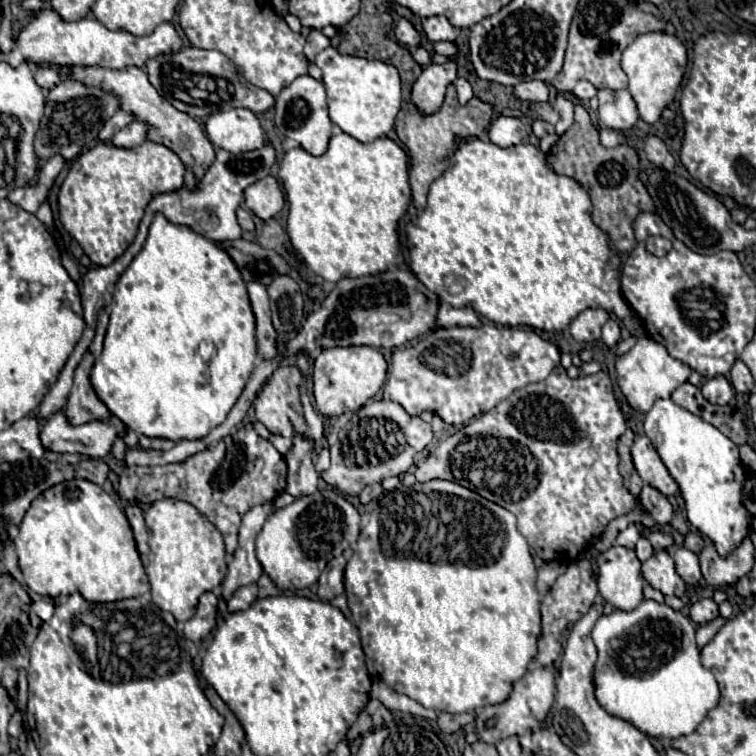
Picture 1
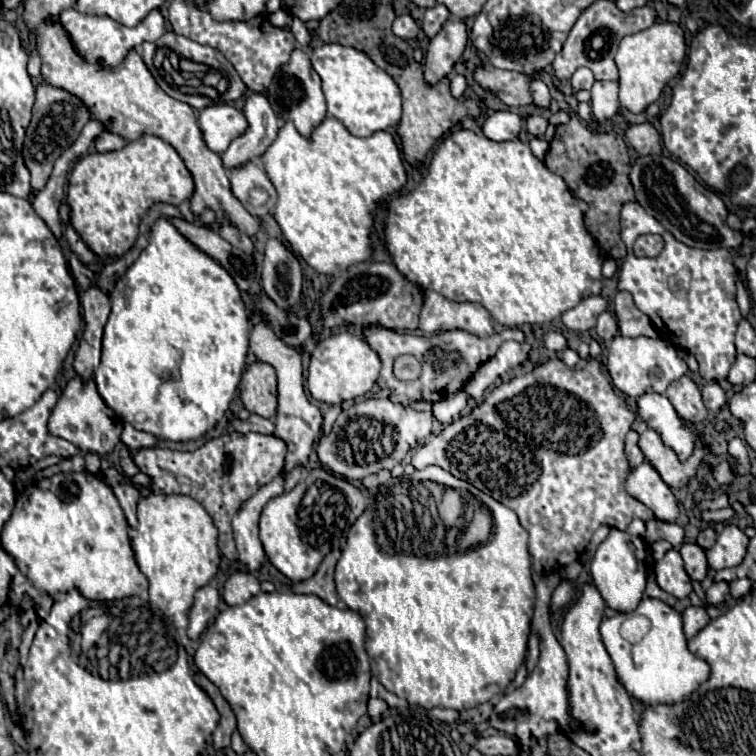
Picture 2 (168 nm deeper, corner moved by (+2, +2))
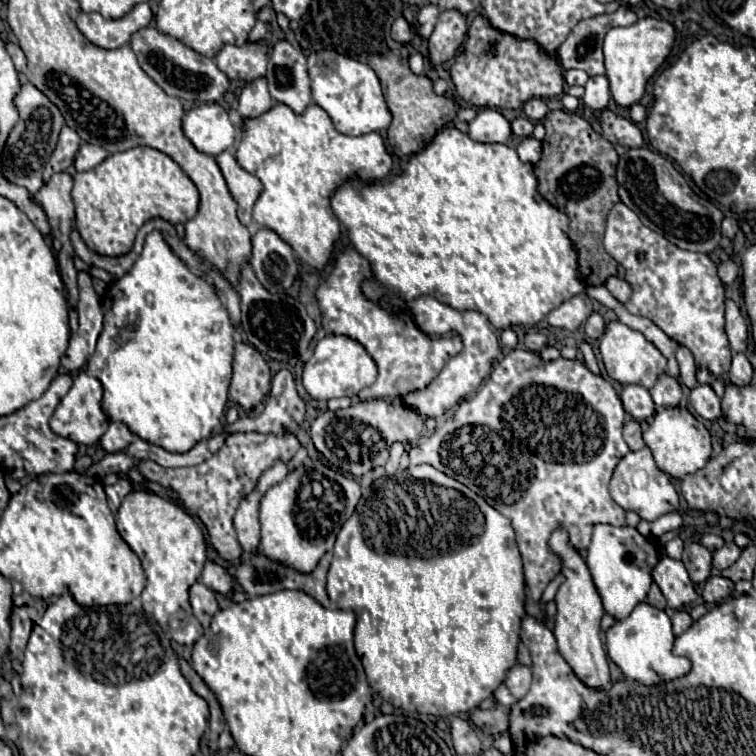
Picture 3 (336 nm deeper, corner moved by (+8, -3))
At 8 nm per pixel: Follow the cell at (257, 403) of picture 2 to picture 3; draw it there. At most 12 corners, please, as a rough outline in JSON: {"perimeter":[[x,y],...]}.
{"perimeter":[[238,341],[230,399],[244,411],[270,391],[270,367]]}

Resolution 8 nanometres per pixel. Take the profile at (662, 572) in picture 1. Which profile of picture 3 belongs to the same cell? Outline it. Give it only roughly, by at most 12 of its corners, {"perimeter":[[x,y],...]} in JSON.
{"perimeter":[[664,555],[652,577],[674,609],[696,601],[682,561]]}

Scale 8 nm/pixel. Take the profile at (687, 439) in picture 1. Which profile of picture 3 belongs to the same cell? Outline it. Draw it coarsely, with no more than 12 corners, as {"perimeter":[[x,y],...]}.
{"perimeter":[[624,385],[624,409],[646,421],[654,415],[654,401],[642,385]]}

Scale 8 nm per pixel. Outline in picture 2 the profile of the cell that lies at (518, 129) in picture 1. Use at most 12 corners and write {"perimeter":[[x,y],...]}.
{"perimeter":[[494,112],[482,124],[494,142],[516,140],[522,128],[518,114]]}

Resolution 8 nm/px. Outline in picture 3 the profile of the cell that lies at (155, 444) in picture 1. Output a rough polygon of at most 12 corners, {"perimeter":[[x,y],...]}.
{"perimeter":[[110,421],[98,443],[106,453],[124,451],[134,435]]}

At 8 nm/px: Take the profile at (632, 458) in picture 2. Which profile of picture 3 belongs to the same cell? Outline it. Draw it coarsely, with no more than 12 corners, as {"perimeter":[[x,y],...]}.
{"perimeter":[[638,421],[624,425],[624,441],[632,451],[642,449],[642,429]]}

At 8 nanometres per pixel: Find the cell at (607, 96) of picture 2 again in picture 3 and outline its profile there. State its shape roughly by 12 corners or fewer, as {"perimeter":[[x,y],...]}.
{"perimeter":[[604,75],[590,77],[584,85],[584,103],[606,109],[610,85]]}

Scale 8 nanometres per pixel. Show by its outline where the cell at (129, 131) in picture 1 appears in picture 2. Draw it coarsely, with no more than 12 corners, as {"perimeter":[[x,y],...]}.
{"perimeter":[[108,130],[98,136],[98,152],[122,150],[126,140]]}

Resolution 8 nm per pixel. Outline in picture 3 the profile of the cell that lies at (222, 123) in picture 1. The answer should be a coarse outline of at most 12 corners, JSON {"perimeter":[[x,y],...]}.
{"perimeter":[[218,103],[186,111],[182,131],[206,155],[236,143],[238,131]]}

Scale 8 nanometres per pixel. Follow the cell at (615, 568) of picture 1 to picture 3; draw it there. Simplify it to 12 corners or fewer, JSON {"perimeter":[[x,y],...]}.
{"perimeter":[[596,525],[586,565],[616,621],[652,585],[636,527]]}

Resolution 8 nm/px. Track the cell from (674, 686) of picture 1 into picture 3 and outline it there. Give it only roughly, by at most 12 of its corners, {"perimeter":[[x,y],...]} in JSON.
{"perimeter":[[640,603],[606,631],[610,659],[644,685],[676,679],[670,617]]}

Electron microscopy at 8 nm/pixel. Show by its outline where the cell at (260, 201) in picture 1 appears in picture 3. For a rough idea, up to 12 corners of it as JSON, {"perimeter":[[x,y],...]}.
{"perimeter":[[232,151],[216,163],[238,203],[240,223],[252,227],[252,207],[262,191],[260,179],[244,171]]}

